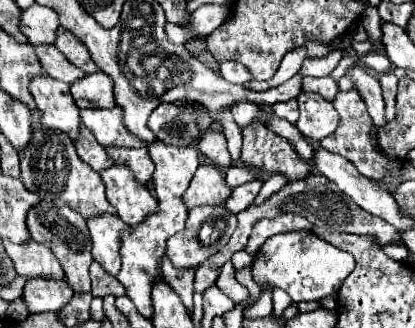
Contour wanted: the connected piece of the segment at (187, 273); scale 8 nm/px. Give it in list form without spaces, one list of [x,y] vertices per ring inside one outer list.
[[[163,256],[161,276],[179,294],[181,302],[191,312],[193,310],[193,270],[179,270],[179,268],[171,266],[171,262]]]

